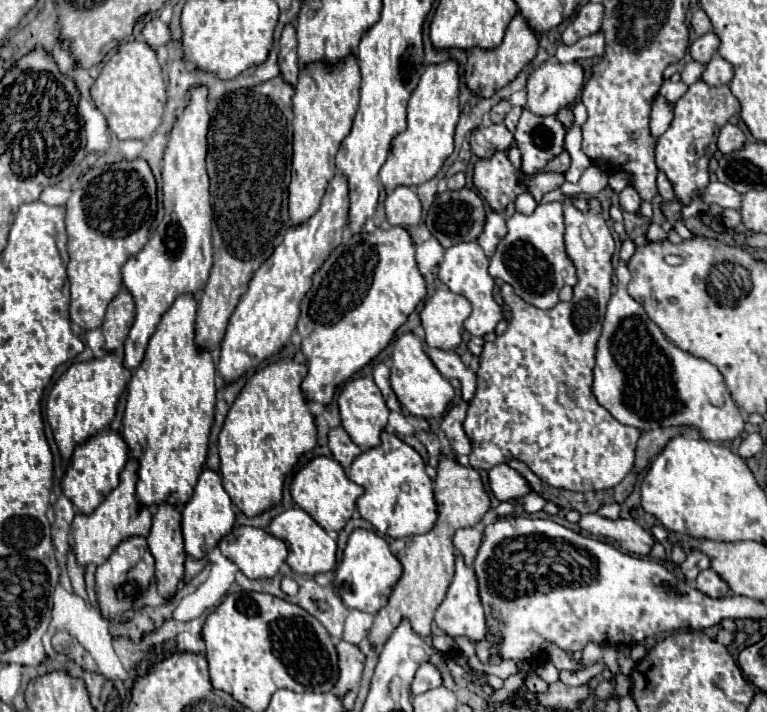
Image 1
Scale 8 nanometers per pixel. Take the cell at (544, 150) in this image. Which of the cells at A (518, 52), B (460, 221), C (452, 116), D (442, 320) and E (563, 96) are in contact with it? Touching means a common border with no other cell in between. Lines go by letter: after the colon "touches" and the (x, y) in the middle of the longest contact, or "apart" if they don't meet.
A: apart
B: apart
C: apart
D: apart
E: touches (539, 115)

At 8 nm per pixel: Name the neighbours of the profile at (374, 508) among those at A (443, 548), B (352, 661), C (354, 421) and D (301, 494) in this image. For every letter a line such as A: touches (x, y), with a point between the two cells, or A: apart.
A: touches (436, 518)
B: apart
C: touches (377, 445)
D: touches (360, 485)

